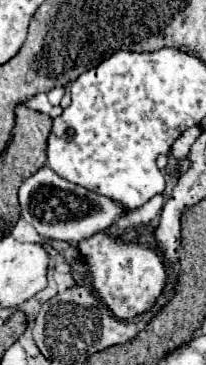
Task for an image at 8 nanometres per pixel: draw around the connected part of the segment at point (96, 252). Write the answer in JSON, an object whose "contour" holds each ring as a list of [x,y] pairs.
{"contour":[[[97,233],[91,239],[81,241],[77,249],[89,263],[93,277],[93,291],[99,295],[99,299],[111,309],[111,313],[117,319],[129,321],[155,305],[167,281],[165,265],[157,251],[147,249],[139,243],[129,243],[129,245],[119,243],[117,239],[107,237],[105,233]]]}

